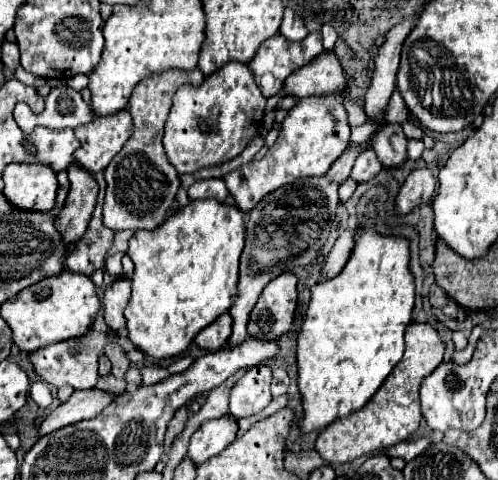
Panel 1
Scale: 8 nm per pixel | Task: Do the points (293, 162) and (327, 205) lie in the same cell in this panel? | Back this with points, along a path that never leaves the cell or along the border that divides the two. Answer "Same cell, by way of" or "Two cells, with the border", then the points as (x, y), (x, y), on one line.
Two cells, with the border (246, 216), (249, 216), (249, 213), (269, 193), (279, 190), (285, 185), (290, 185), (300, 178), (324, 177), (348, 147)

